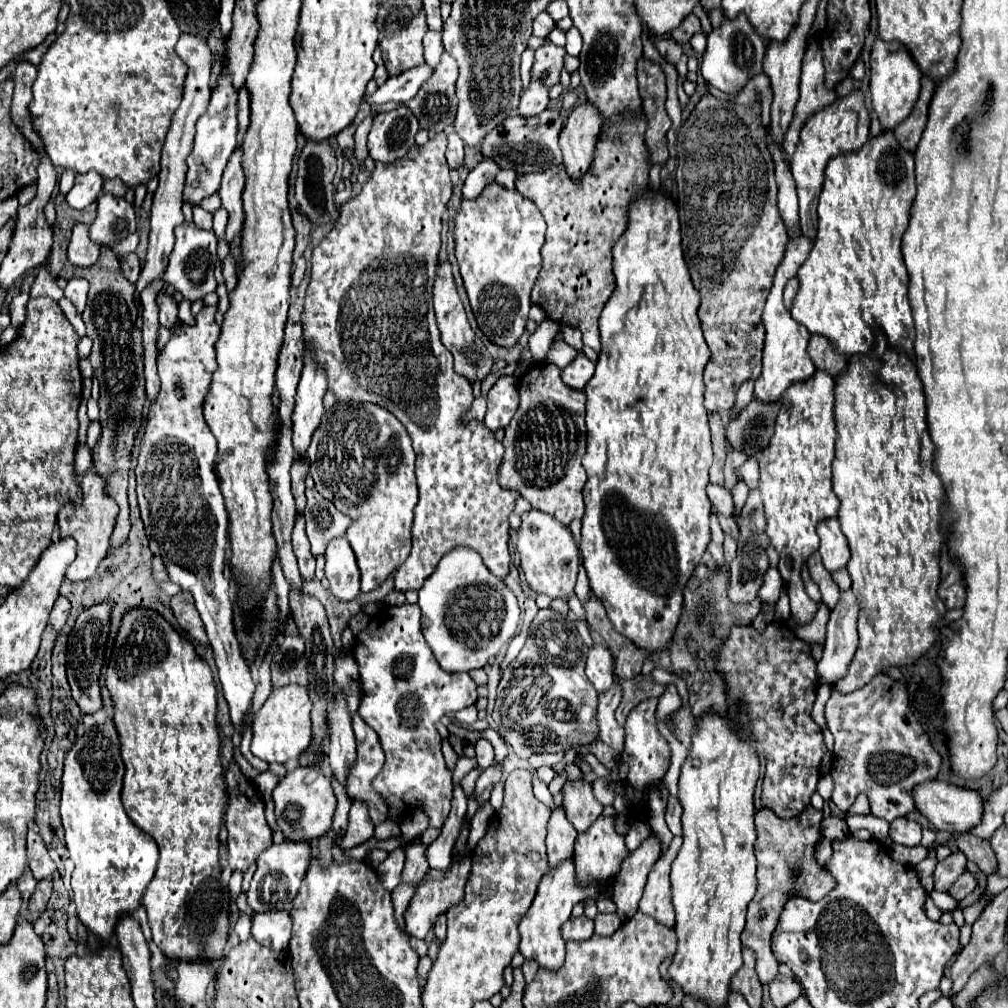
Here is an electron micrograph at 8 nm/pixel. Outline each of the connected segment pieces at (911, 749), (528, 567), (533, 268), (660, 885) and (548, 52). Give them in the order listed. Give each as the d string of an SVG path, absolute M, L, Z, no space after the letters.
M875 675L865 687L853 691L853 693L837 693L833 691L827 707L825 707L825 719L827 727L835 737L835 759L833 759L833 781L835 781L835 791L833 791L833 803L841 811L849 811L849 807L855 803L857 795L867 795L871 813L875 817L881 817L885 821L893 821L897 817L905 817L911 811L915 811L915 803L911 797L911 789L921 783L937 777L937 771L941 767L941 757L939 753L931 747L929 737L921 723L915 719L915 715L909 709L909 697L903 681L895 681L887 675Z
M537 509L523 515L523 525L517 531L517 551L521 557L521 569L533 591L547 593L553 599L555 597L567 599L567 595L575 589L579 569L579 549L575 545L569 527L565 527L551 515L545 515L543 511Z
M489 183L485 191L473 199L463 201L455 215L455 257L461 267L461 277L477 319L485 337L501 347L513 347L525 331L527 315L531 309L531 289L541 271L541 247L545 241L545 221L533 201L525 199L519 191L505 189L497 183Z
M673 837L673 841L669 843L669 847L665 849L665 853L657 859L657 863L653 865L651 873L649 873L649 881L645 885L643 897L639 901L639 909L645 915L655 917L659 923L673 927L675 925L675 913L673 913L673 901L671 901L671 883L669 883L669 871L671 871L671 863L679 853L683 839L681 837Z
M547 41L543 47L539 47L535 51L535 63L531 67L531 79L541 79L541 75L547 73L545 85L553 87L555 83L559 83L559 73L563 69L563 57L565 57L565 49L553 45L551 41Z

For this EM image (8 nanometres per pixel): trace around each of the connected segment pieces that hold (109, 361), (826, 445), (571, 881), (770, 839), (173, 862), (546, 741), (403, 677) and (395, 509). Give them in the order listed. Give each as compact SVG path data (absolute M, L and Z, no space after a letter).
M59 193L55 197L55 239L51 253L47 257L47 267L53 277L83 277L89 281L89 301L87 309L83 311L83 321L87 325L87 335L93 341L91 349L91 365L95 371L95 377L101 383L99 391L99 421L103 427L103 433L93 447L93 467L97 475L101 475L107 481L107 493L109 497L115 499L119 505L117 513L117 523L111 535L111 549L121 547L127 541L127 535L131 531L131 521L129 521L129 503L127 503L127 477L131 469L131 451L133 451L133 441L135 435L143 423L143 407L145 407L145 377L143 377L143 339L141 339L141 329L137 327L137 309L133 305L133 293L135 285L123 277L119 257L111 249L101 249L101 255L95 265L91 267L75 267L67 259L67 245L71 237L71 229L77 221L85 223L83 219L89 219L93 223L97 215L97 205L89 205L83 211L77 211L69 207Z
M815 371L805 383L793 383L781 395L781 409L775 421L775 435L767 449L759 455L761 479L759 491L765 503L767 535L781 557L803 565L819 547L815 527L819 521L835 517L839 499L831 485L831 461L835 455L835 423L833 423L833 387L835 381L825 371Z
M565 859L565 863L561 863L561 867L549 869L543 875L537 895L519 925L519 933L521 933L519 949L525 955L525 959L527 961L535 959L535 961L539 961L539 967L549 969L549 971L559 969L565 959L565 941L561 939L561 927L571 917L573 905L577 905L579 901L586 898L611 897L612 893L611 884L606 886L604 883L591 882L586 886L579 885L577 875L575 875L575 867L573 867L573 859Z
M811 805L799 815L791 819L781 819L769 809L759 809L755 813L755 825L757 825L757 845L755 845L755 855L757 855L757 893L753 901L749 903L747 911L747 925L741 935L743 945L755 951L757 955L757 975L763 985L769 985L777 973L779 973L779 963L775 955L771 953L771 935L775 931L775 925L779 921L781 909L789 899L789 891L797 889L799 895L817 901L825 897L833 889L833 877L815 863L815 845L821 839L819 823L823 819L823 811L813 809Z
M131 609L125 617L123 617L123 625L119 629L117 641L115 641L115 649L113 649L113 657L105 675L105 683L107 689L111 691L111 699L115 703L115 715L113 721L117 725L119 731L119 739L121 739L121 757L125 761L125 779L123 779L123 805L127 815L133 819L133 823L143 829L145 833L149 833L157 845L159 845L159 865L155 871L153 881L149 883L145 895L143 895L143 907L147 911L147 919L151 925L151 939L153 943L163 951L163 955L169 961L215 961L221 959L225 953L225 945L227 945L227 935L229 935L229 901L231 901L231 893L229 889L225 889L221 885L221 863L219 863L219 831L223 825L223 817L227 811L227 787L223 781L223 767L219 761L219 727L217 727L217 689L213 683L213 675L211 669L205 661L201 661L195 653L193 643L185 641L177 631L173 631L173 627L157 613L151 609Z
M539 609L529 625L529 637L521 653L503 671L497 687L497 705L493 709L493 727L513 747L513 751L529 759L533 753L567 751L571 745L581 747L599 739L597 727L597 691L589 695L589 679L585 677L585 655L589 647L579 637L575 623L553 609Z
M405 603L399 607L385 607L383 611L375 613L371 623L357 635L355 639L355 661L359 665L359 675L363 681L365 697L359 705L359 715L367 725L371 725L381 741L385 751L385 767L373 781L373 789L385 797L389 807L397 807L401 811L411 809L425 809L431 817L431 827L441 827L449 815L451 803L451 773L445 767L445 759L441 753L441 735L435 723L445 713L461 711L477 701L477 685L469 677L469 673L445 673L431 647L425 643L421 635L421 609L417 605Z
M335 403L329 411L325 411L321 425L313 433L307 457L315 479L315 489L353 521L345 535L357 555L361 569L361 591L373 591L409 557L411 551L413 509L419 499L415 481L415 451L411 447L409 433L401 421L383 407L373 403Z

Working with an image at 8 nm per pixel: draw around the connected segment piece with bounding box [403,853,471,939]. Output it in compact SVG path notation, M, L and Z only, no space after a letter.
M467 853L459 865L451 867L451 873L447 879L427 881L417 889L415 897L411 899L403 915L405 929L411 937L425 939L427 931L435 925L437 915L463 899L463 889L465 889L469 871L471 871L471 855Z

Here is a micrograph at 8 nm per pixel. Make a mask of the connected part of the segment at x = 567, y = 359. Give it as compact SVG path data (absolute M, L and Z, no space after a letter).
M557 341L557 343L551 345L549 353L545 355L545 361L557 365L559 369L563 369L563 367L567 367L567 365L575 359L575 355L577 355L577 351L575 351L573 347L569 347L569 345L563 343L563 341Z

